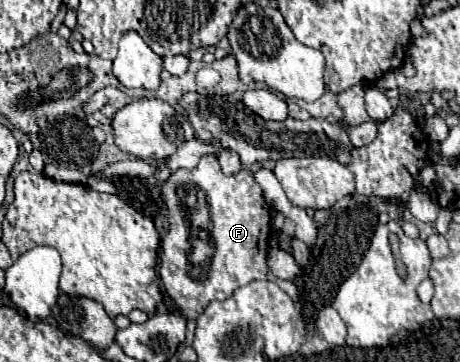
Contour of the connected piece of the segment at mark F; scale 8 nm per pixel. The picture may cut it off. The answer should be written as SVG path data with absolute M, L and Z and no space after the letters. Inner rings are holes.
M204 155L194 169L174 171L162 185L162 199L168 205L168 231L162 237L162 255L160 255L160 279L164 283L166 293L178 305L186 319L198 319L200 313L208 307L210 301L224 301L232 297L238 287L248 285L256 279L274 279L266 265L268 239L270 239L270 207L262 197L260 185L254 181L250 171L240 171L236 175L224 175L218 161L212 155ZM182 185L194 185L206 193L208 211L210 211L210 235L214 241L214 257L212 267L208 269L206 279L190 277L190 261L188 251L190 233L184 217L184 209L178 197L178 189Z

